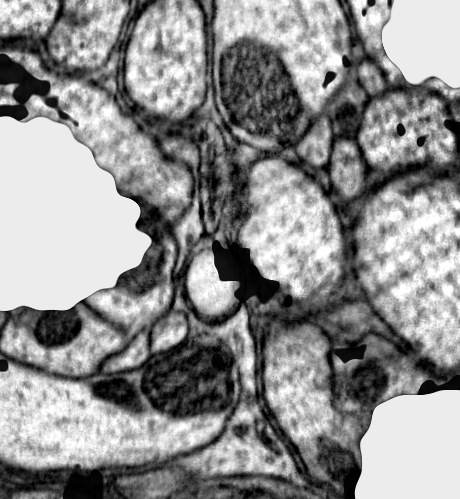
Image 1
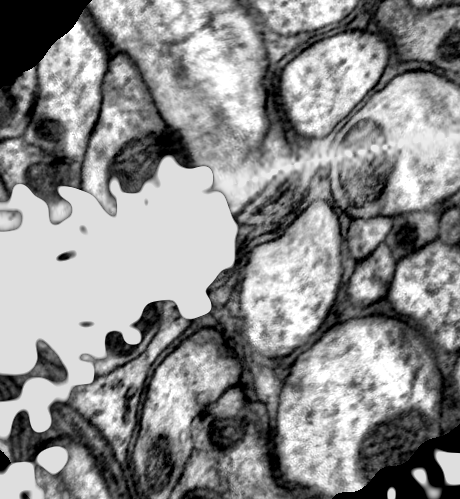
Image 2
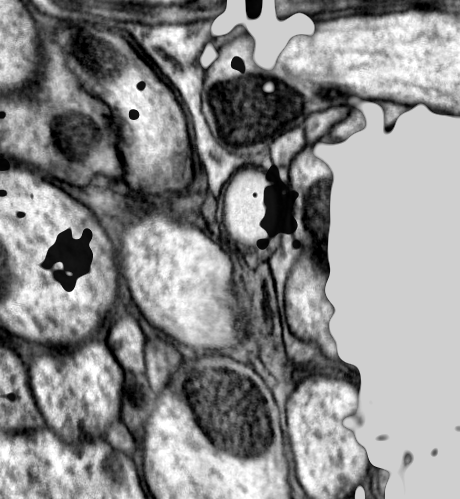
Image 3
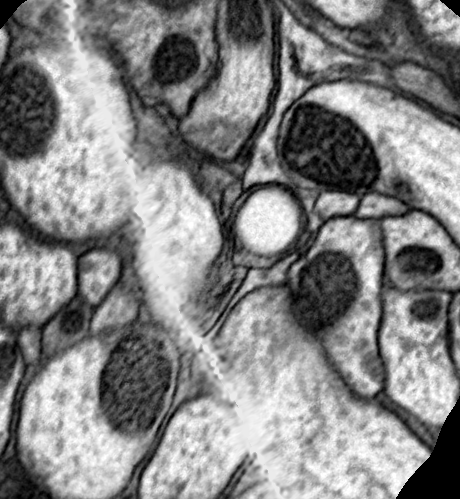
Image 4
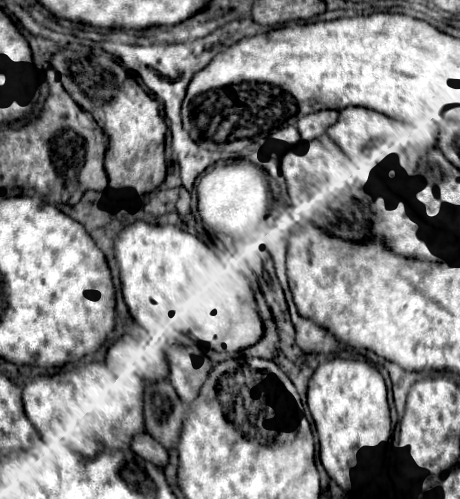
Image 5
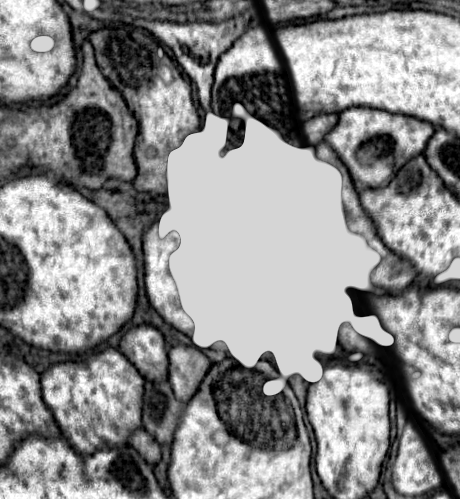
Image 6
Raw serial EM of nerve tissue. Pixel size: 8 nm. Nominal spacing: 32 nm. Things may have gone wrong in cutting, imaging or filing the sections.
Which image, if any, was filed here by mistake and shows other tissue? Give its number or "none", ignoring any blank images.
none

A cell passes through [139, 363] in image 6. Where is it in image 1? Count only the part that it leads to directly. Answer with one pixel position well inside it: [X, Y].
[347, 174]

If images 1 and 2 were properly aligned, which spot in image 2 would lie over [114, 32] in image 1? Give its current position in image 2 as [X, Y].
[316, 23]

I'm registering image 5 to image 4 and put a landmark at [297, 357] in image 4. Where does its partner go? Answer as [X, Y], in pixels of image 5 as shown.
[374, 276]

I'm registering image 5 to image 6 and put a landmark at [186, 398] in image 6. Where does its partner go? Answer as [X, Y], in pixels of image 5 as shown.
[193, 403]

